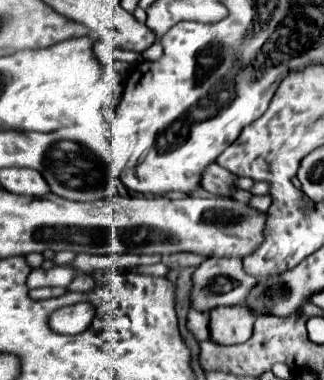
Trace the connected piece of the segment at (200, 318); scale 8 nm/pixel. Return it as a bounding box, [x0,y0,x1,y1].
[186,310,208,342]

